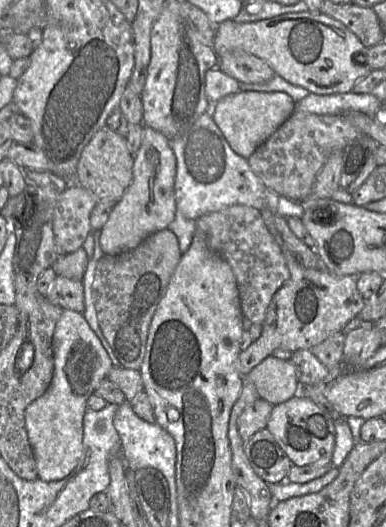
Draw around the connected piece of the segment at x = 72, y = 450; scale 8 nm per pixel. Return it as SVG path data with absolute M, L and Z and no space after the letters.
M63 309L53 334L54 372L46 392L25 410L25 427L33 450L38 478L45 482L58 481L69 475L77 466L83 452L83 417L87 399L99 383L108 377L113 365L99 338L89 326L83 313Z

